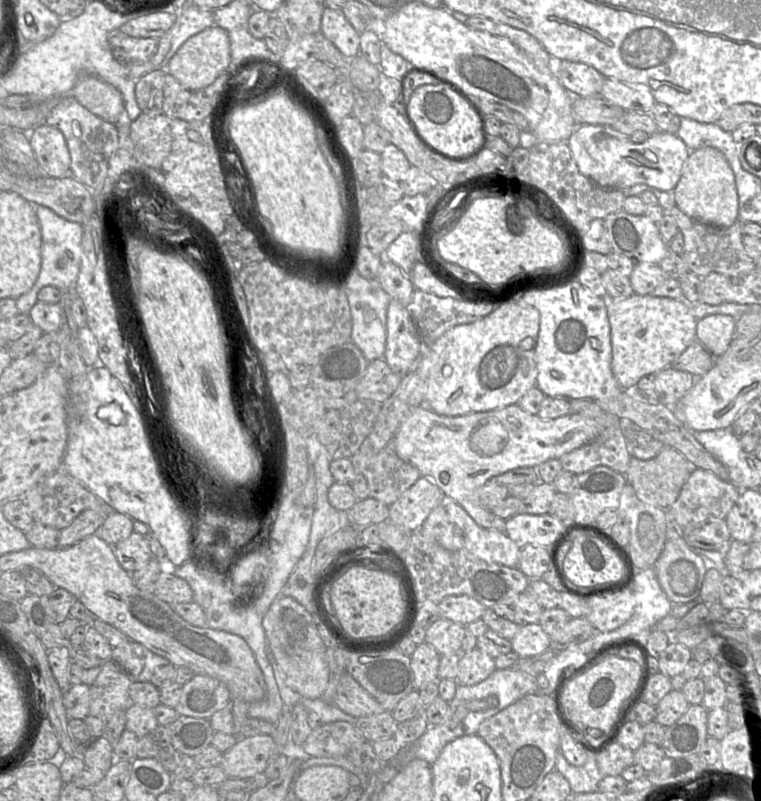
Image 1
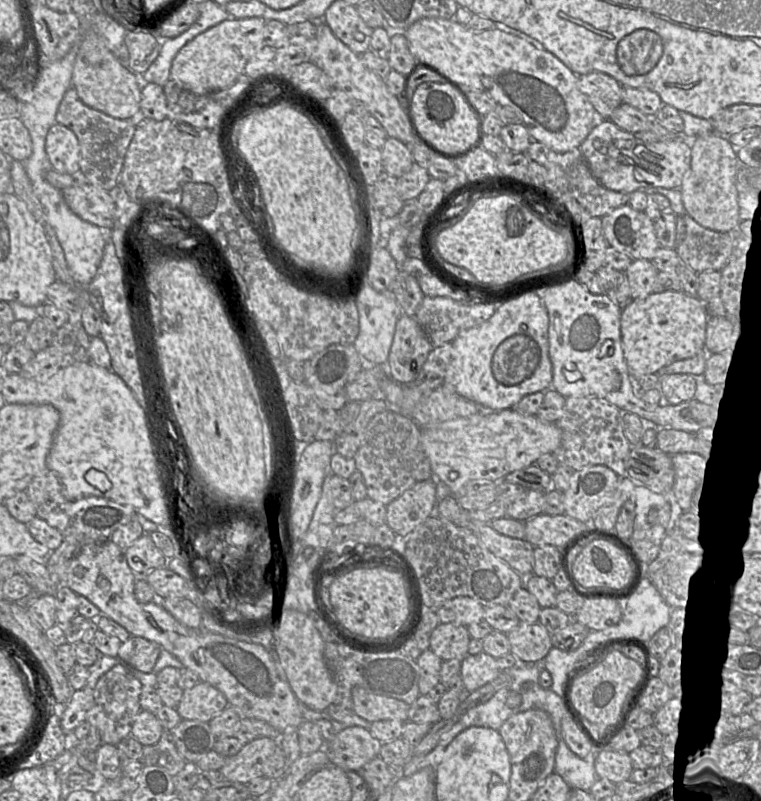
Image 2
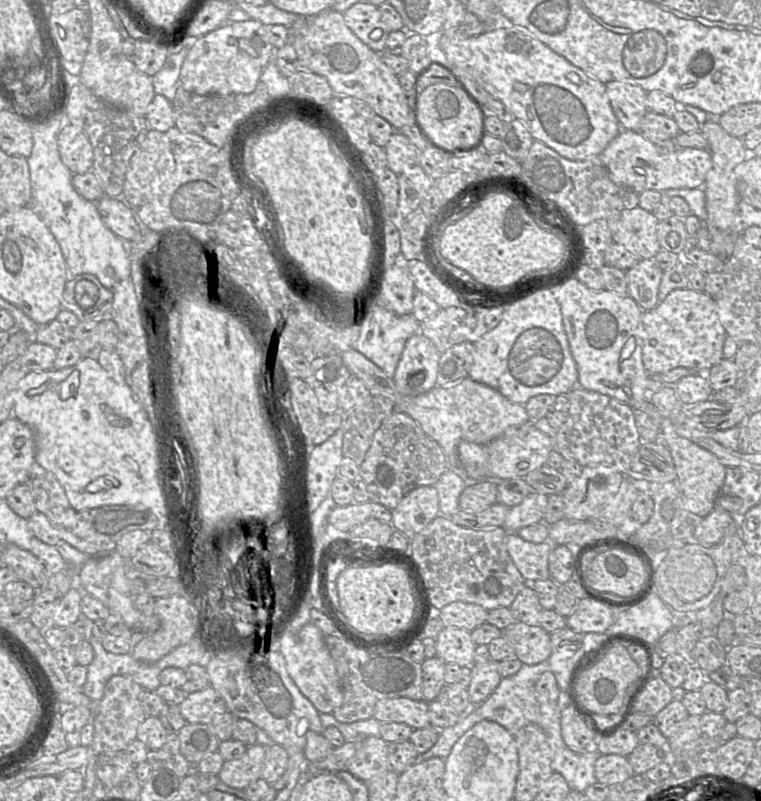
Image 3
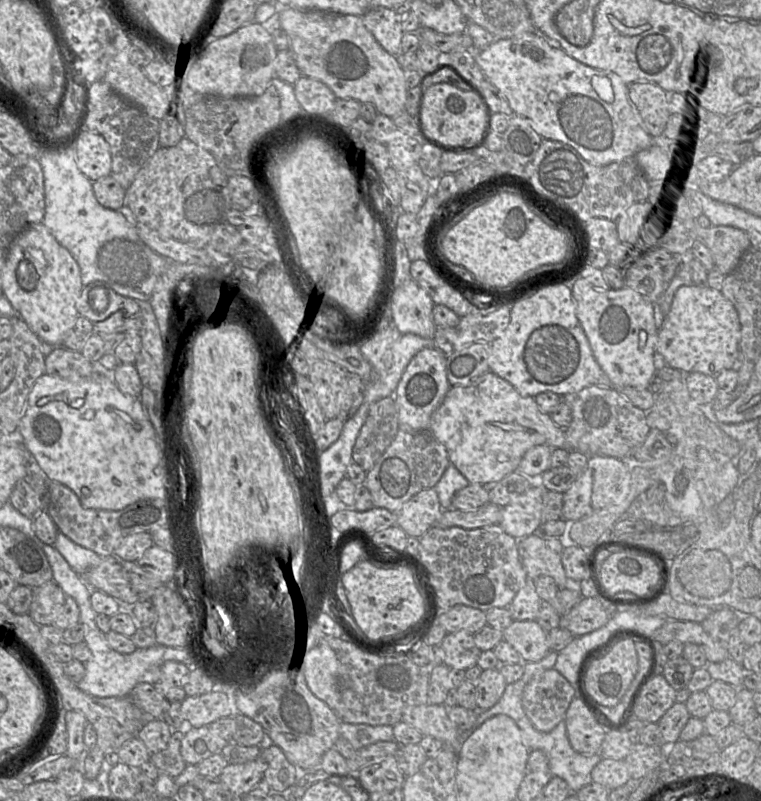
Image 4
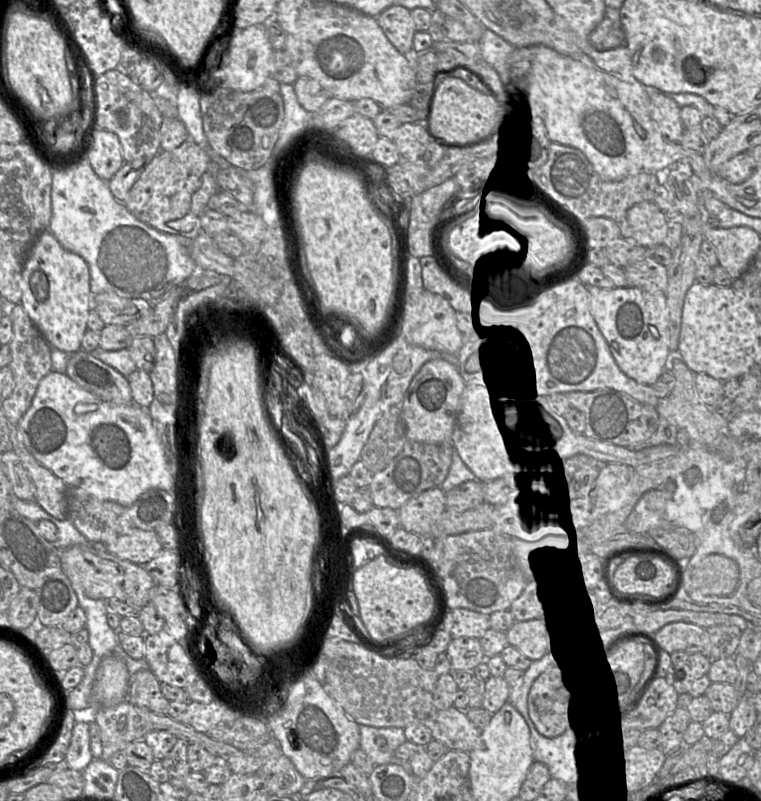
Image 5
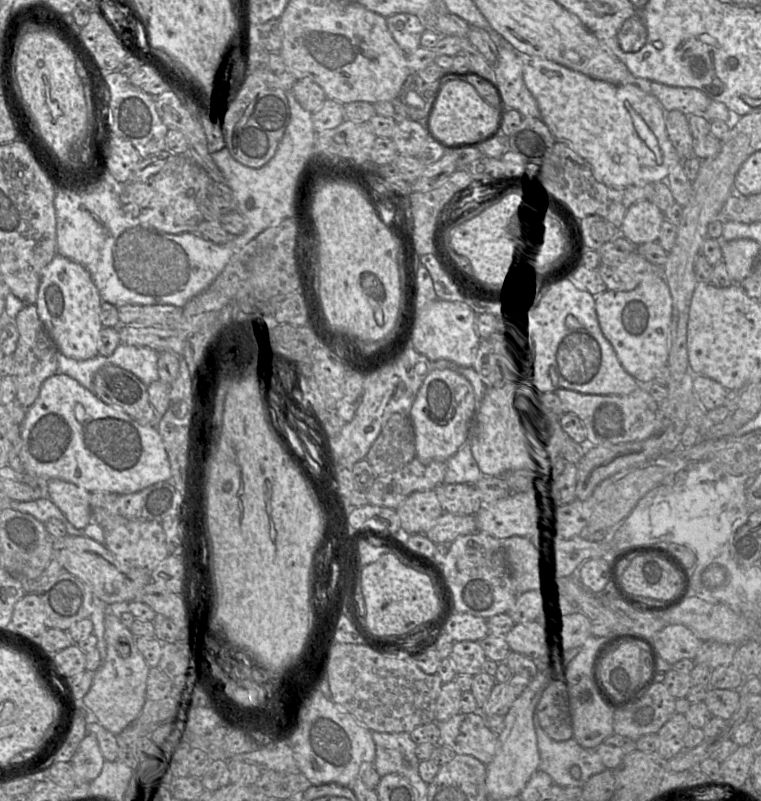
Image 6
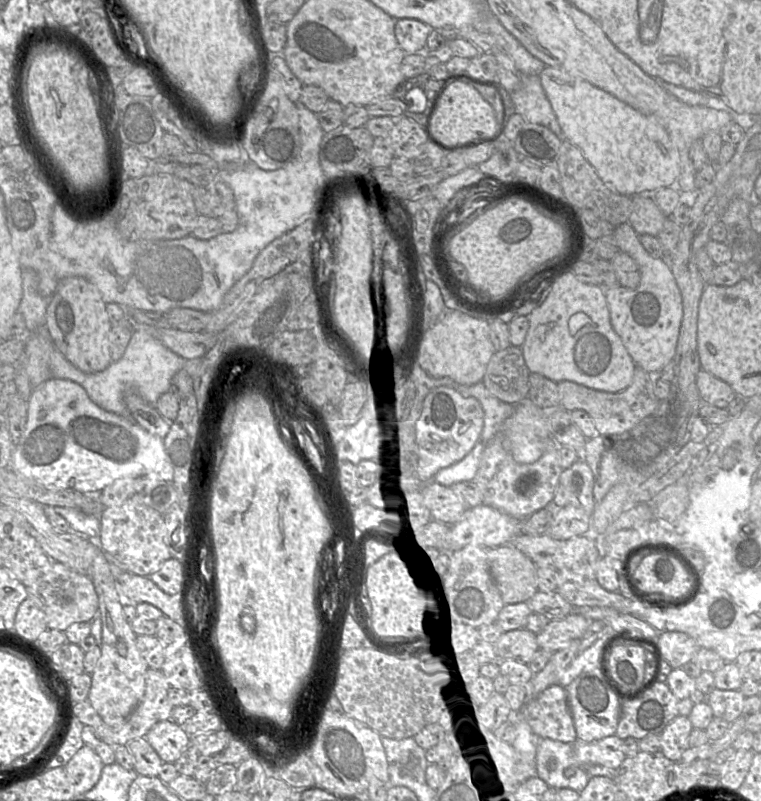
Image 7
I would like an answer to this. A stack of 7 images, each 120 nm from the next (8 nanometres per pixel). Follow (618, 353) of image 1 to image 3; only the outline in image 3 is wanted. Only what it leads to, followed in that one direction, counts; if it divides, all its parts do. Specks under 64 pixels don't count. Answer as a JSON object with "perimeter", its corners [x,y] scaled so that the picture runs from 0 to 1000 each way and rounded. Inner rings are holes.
{"perimeter":[[[887,361],[861,385],[844,390],[846,431],[844,451],[854,468],[870,468],[887,459],[903,459],[925,467],[950,444],[957,419],[950,409],[940,373],[912,361]]]}

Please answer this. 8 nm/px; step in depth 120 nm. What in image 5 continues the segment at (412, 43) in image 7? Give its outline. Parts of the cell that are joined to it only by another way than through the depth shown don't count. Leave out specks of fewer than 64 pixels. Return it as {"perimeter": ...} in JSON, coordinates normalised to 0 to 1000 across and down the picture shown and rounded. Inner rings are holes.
{"perimeter":[[[519,5],[495,20],[494,26],[506,46],[526,67],[536,70],[541,66],[547,35],[536,11]]]}

